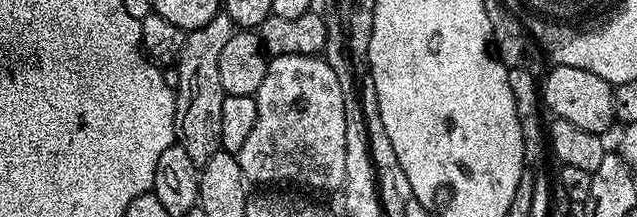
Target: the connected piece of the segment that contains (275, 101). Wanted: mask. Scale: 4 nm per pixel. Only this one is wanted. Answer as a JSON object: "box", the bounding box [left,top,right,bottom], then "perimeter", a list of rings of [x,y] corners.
{"box":[235,53,347,190],"perimeter":[[[297,53],[272,58],[267,67],[267,75],[263,75],[263,83],[259,83],[259,91],[255,96],[255,127],[247,143],[243,143],[235,155],[246,182],[258,181],[261,187],[269,187],[272,186],[269,185],[272,181],[290,181],[293,185],[306,185],[309,189],[340,190],[345,184],[347,171],[347,119],[343,115],[345,96],[328,61],[317,55],[300,57]]]}

